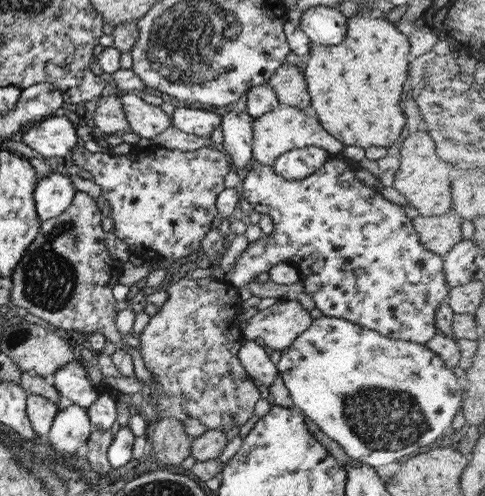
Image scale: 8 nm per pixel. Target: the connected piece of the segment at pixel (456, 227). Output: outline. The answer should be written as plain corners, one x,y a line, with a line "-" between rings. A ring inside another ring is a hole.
449,210
442,215
417,215
411,220
419,242
431,252
442,257
454,244
462,239
460,216

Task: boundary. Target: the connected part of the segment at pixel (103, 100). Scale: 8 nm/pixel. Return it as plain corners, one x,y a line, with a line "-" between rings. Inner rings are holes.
104,93
100,97
97,105
89,111
87,122
107,135
127,131
128,123
121,110
119,97
113,93

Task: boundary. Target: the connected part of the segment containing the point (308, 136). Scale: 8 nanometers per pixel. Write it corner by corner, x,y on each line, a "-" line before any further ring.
279,105
271,112
259,116
259,118
253,120
251,130
251,160
254,164
261,166
272,166
281,154
294,149
317,147
331,155
339,154
345,148
343,144
337,142
336,138
323,130
314,114
309,116
307,112
303,112
299,108
291,108
291,106

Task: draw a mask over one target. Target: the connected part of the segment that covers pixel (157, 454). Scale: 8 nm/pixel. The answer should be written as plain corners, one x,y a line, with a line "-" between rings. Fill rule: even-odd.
166,416
148,427
146,451
170,468
190,456
192,439
180,420

